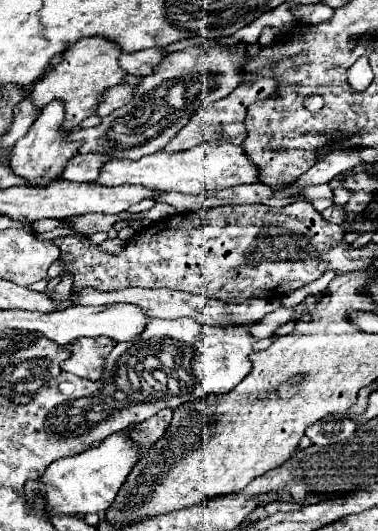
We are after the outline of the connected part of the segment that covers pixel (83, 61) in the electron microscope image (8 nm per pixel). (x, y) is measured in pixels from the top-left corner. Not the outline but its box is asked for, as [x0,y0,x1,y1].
[31,36,127,130]

